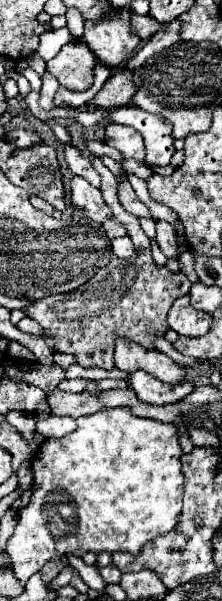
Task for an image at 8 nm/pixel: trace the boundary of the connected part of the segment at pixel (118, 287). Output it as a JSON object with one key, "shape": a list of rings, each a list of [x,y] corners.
{"shape":[[[89,158],[89,162],[99,172],[101,194],[109,204],[113,218],[127,228],[129,238],[135,244],[135,254],[129,260],[115,258],[111,262],[111,270],[107,266],[101,268],[81,288],[69,294],[55,294],[35,300],[27,308],[23,308],[23,312],[27,318],[35,320],[45,332],[49,332],[47,336],[43,336],[43,340],[53,352],[65,352],[75,356],[75,362],[79,366],[97,366],[103,370],[113,370],[113,350],[117,340],[129,340],[141,344],[145,350],[155,350],[155,340],[169,330],[167,312],[173,300],[185,296],[191,288],[191,282],[183,272],[171,272],[165,266],[159,268],[155,264],[151,256],[151,240],[141,230],[137,216],[121,210],[121,204],[117,202],[115,174],[99,158]]]}

